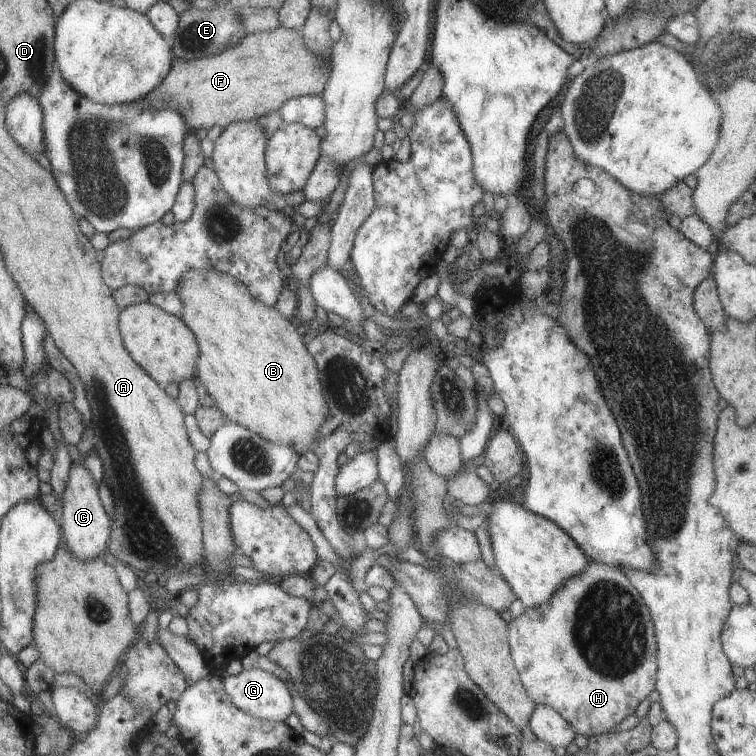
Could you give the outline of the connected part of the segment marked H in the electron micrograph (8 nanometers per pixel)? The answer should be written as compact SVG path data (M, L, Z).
M590 560L588 566L578 576L570 578L564 586L560 586L558 592L548 602L544 602L536 608L525 608L522 615L514 617L508 622L508 644L510 644L512 658L516 668L518 668L520 680L522 680L528 696L532 698L536 705L552 706L564 720L568 720L578 734L584 734L586 737L601 735L610 732L612 728L616 728L624 718L634 715L638 704L648 698L650 692L656 688L657 642L650 609L644 602L642 595L618 566L606 566L606 564Z

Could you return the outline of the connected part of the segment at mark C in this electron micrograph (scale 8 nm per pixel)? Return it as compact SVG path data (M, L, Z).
M73 462L72 466L70 466L70 476L68 476L68 484L66 484L66 490L64 490L62 498L61 527L65 548L68 548L82 562L98 558L108 548L112 520L106 514L106 510L104 510L104 506L100 501L98 484L92 478L92 474L88 472L88 468L84 466L84 462L79 462L78 464Z

